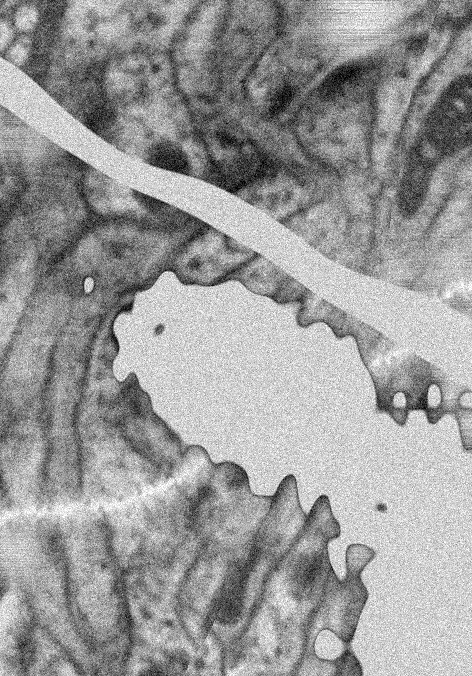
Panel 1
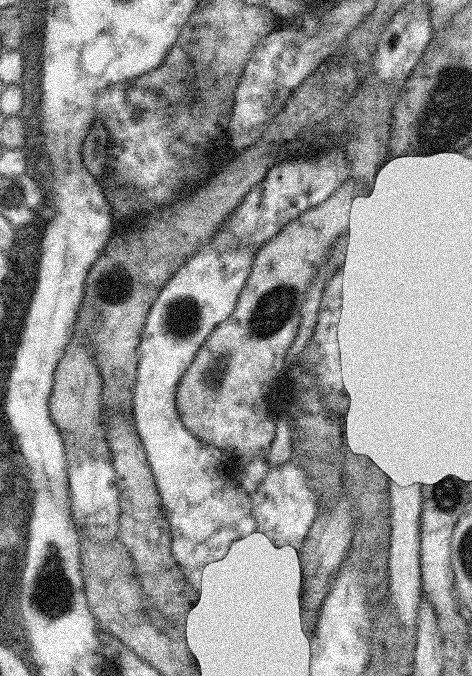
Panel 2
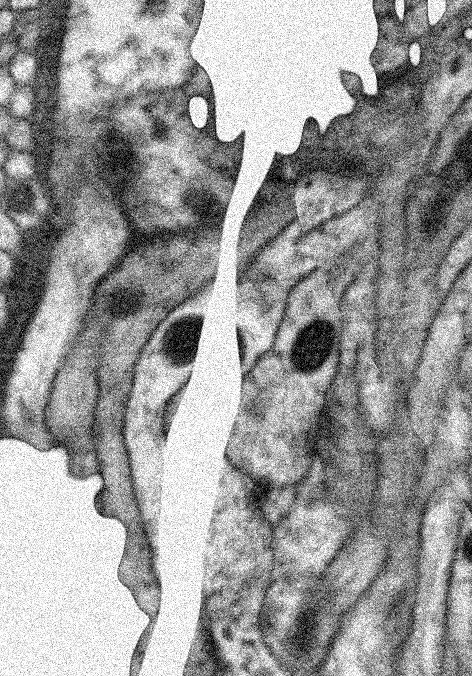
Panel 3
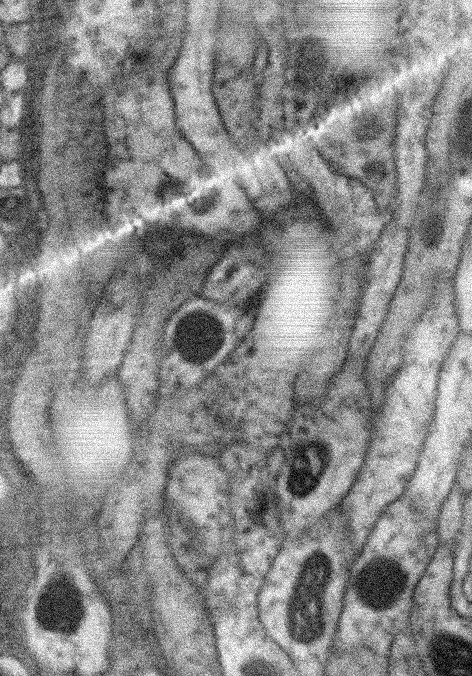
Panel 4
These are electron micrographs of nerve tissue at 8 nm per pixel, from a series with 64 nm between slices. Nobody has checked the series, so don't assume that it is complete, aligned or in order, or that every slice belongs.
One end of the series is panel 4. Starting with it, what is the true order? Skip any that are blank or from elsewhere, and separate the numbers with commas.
4, 1, 3, 2

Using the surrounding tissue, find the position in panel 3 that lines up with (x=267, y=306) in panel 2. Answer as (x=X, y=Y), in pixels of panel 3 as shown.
(x=306, y=341)

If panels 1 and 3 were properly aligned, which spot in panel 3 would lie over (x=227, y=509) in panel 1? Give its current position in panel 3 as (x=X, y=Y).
(x=304, y=530)

